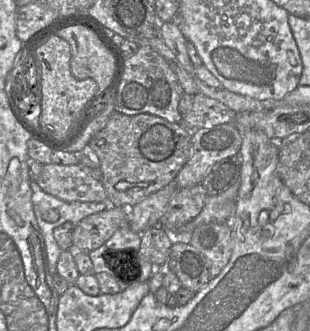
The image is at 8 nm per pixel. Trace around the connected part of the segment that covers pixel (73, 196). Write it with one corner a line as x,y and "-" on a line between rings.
82,163
43,165
36,179
46,193
66,202
106,202
107,195
100,180

